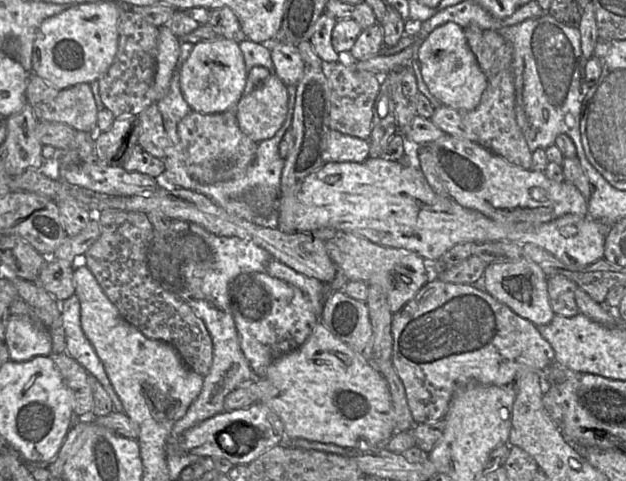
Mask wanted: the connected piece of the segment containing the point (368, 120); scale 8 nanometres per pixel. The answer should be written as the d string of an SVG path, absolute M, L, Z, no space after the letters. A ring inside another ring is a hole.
M338 53L339 60L324 63L322 67L330 89L329 127L331 130L368 140L372 130L373 106L378 96L381 77L372 72L360 71L348 53Z

